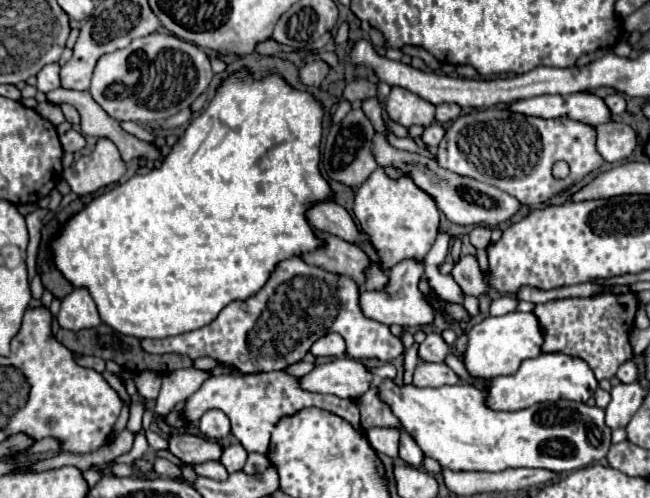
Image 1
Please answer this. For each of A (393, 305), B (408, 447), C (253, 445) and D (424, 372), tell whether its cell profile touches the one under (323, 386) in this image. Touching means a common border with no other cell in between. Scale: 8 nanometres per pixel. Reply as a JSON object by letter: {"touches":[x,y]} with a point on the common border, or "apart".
{"A":"apart","B":"apart","C":{"touches":[323,393]},"D":"apart"}

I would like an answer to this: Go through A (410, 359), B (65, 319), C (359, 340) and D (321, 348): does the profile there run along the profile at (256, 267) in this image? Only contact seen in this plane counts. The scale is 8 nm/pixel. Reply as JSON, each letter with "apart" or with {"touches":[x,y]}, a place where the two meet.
{"A":"apart","B":{"touches":[93,300]},"C":{"touches":[225,306]},"D":"apart"}

